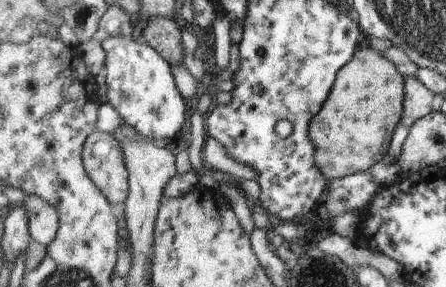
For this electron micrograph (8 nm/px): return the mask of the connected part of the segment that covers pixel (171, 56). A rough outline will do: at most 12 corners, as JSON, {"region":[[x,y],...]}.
{"region":[[146,19],[144,40],[173,67],[185,62],[184,26]]}

